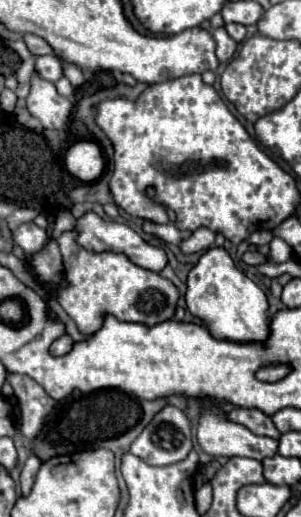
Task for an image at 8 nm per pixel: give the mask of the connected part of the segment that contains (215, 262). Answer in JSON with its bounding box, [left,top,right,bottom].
[187,247,271,343]

